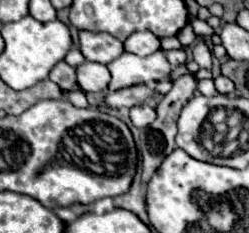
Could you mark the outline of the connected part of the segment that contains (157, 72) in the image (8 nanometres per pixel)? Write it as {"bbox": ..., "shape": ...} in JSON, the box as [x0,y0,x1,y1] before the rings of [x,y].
{"bbox":[107,49,171,93],"shape":[[[157,49],[157,53],[151,53],[147,57],[137,57],[125,51],[121,57],[113,59],[107,65],[107,69],[111,73],[111,83],[109,83],[111,93],[139,83],[153,85],[161,79],[167,79],[171,73],[171,65],[163,49]]]}

